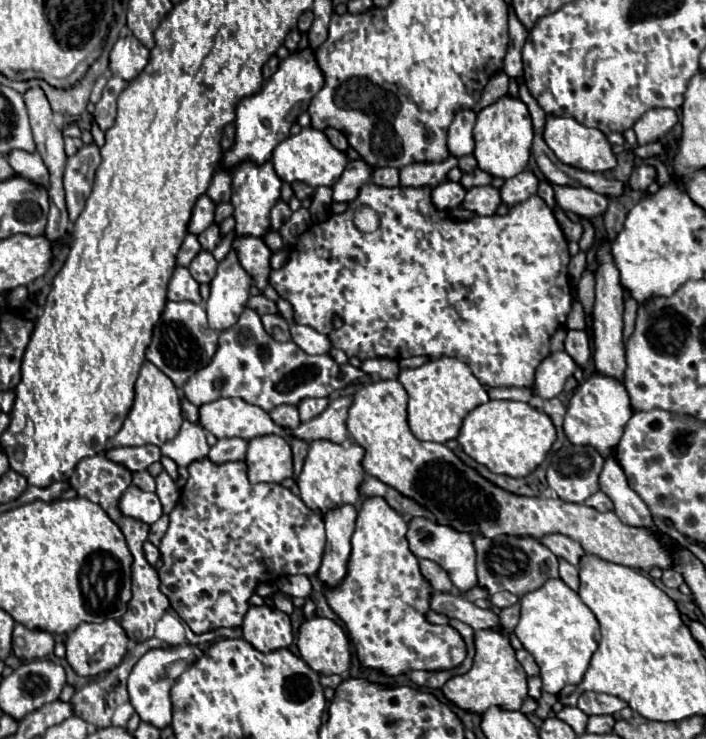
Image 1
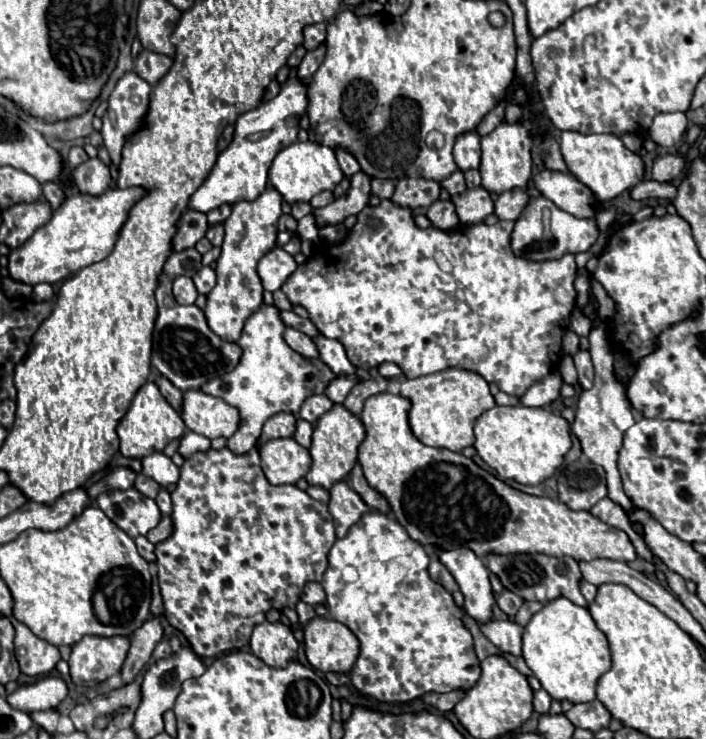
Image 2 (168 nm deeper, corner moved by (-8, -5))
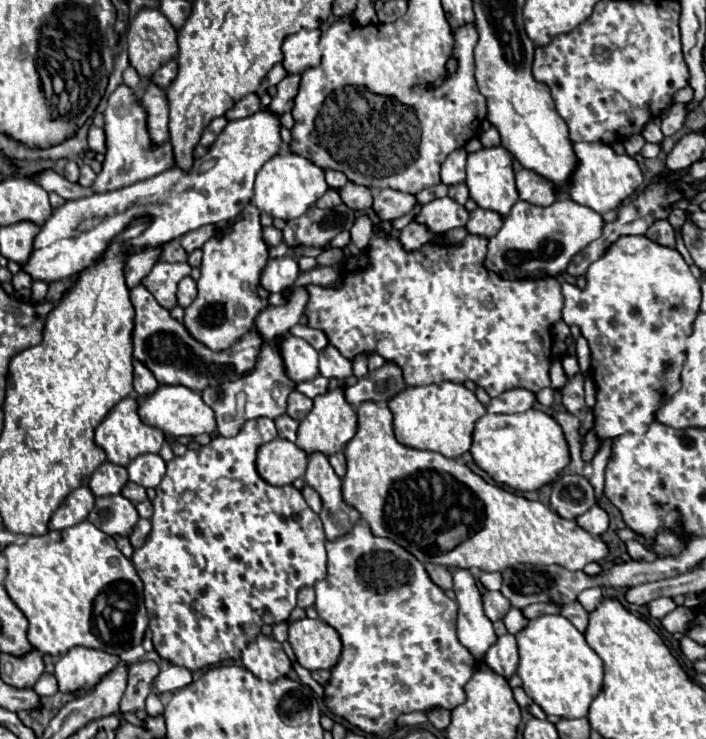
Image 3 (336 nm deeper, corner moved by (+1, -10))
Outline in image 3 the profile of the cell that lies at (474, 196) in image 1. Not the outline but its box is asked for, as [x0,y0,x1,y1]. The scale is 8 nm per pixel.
[416,196,470,234]

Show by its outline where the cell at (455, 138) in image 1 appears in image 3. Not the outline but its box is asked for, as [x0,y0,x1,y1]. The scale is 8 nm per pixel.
[440,148,468,186]

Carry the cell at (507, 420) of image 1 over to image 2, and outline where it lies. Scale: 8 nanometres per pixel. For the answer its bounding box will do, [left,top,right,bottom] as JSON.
[475,407,571,485]

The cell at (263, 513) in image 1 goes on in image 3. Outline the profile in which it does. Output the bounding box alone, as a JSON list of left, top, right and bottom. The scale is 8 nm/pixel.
[132,418,326,672]

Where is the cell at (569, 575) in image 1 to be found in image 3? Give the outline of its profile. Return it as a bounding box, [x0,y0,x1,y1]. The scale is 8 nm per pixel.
[578,586,602,612]

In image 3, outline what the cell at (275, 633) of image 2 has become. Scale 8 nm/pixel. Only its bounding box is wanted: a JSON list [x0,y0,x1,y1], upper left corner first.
[242,634,292,680]

